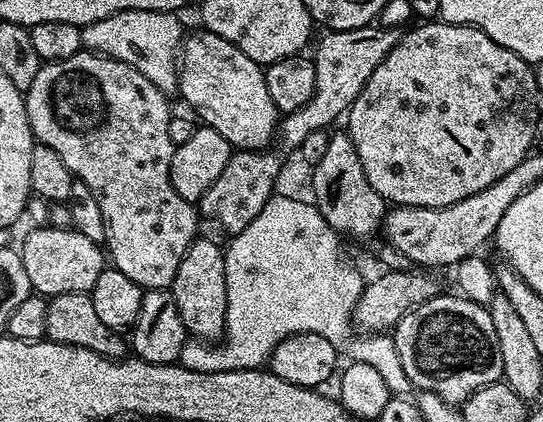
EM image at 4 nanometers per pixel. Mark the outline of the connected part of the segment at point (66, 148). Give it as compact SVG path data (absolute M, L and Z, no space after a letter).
M81 51L75 53L70 59L41 64L38 75L34 75L34 83L30 83L30 87L24 93L24 106L26 107L28 122L32 128L33 138L39 144L58 151L62 163L66 163L66 167L71 171L73 178L86 183L86 187L90 187L90 191L94 191L94 199L98 199L98 207L102 210L102 223L106 223L104 245L111 264L118 271L122 271L122 275L134 279L134 283L138 283L141 289L145 291L168 289L171 286L174 275L178 275L178 263L182 263L186 251L198 237L198 233L196 233L197 206L191 201L182 199L182 195L178 195L178 191L174 191L174 187L170 183L170 163L172 162L172 150L174 148L170 139L170 123L174 116L174 110L168 106L168 101L169 98L166 94L158 87L154 87L154 83L150 83L150 79L146 79L146 75L142 75L142 71L134 71L134 67L130 67L126 63L91 51Z

